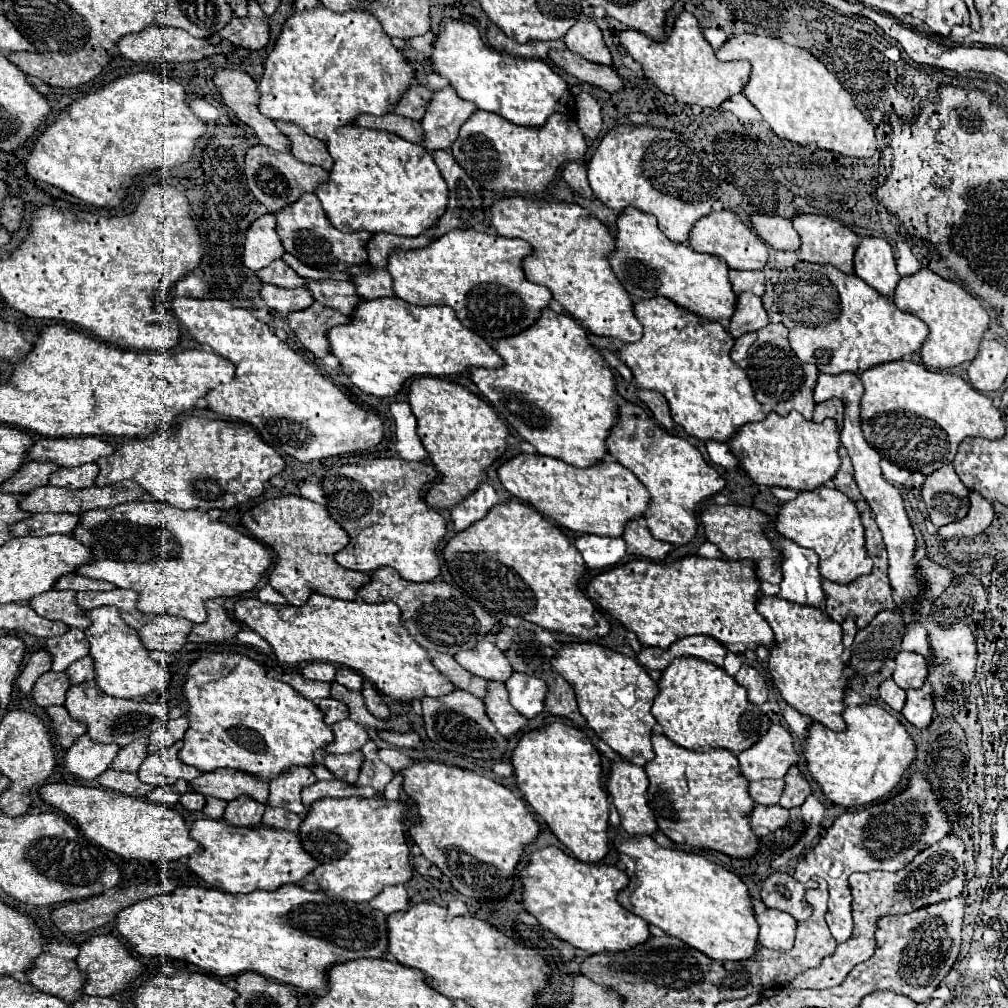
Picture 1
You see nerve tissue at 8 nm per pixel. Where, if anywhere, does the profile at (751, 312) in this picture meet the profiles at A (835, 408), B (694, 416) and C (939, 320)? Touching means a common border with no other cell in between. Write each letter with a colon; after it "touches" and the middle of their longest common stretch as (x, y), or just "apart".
A: apart
B: touches (730, 334)
C: apart

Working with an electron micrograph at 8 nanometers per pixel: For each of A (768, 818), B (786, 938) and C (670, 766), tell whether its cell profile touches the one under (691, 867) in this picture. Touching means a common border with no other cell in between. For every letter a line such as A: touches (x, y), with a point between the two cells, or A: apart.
A: apart
B: touches (758, 926)
C: touches (688, 848)

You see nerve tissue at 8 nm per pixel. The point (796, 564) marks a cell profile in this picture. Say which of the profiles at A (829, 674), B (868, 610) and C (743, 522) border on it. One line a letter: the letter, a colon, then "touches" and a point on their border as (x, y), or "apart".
A: touches (798, 603)
B: touches (823, 592)
C: touches (777, 550)

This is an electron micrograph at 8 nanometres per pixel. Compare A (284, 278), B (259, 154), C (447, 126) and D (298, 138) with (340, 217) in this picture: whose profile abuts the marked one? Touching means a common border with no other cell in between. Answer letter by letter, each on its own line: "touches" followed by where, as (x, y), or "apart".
A: apart
B: touches (323, 181)
C: touches (425, 148)
D: touches (330, 155)

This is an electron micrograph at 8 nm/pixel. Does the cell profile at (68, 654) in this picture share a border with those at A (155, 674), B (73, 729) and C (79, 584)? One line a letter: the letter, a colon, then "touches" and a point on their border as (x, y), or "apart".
A: touches (87, 642)
B: apart
C: apart

